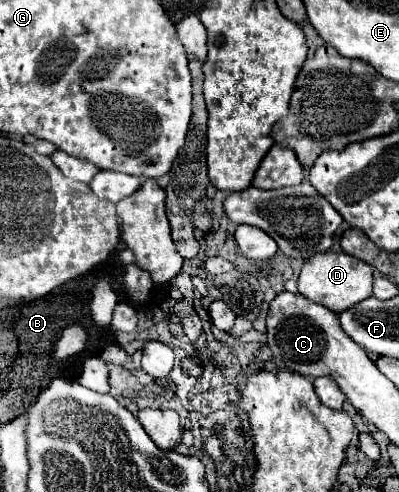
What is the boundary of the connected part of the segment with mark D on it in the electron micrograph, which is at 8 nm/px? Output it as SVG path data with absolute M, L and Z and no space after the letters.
M323 252L323 254L315 254L313 258L305 260L297 284L299 284L299 292L305 298L309 298L321 306L327 306L333 312L341 312L371 296L373 270L369 264L349 256L345 252Z

